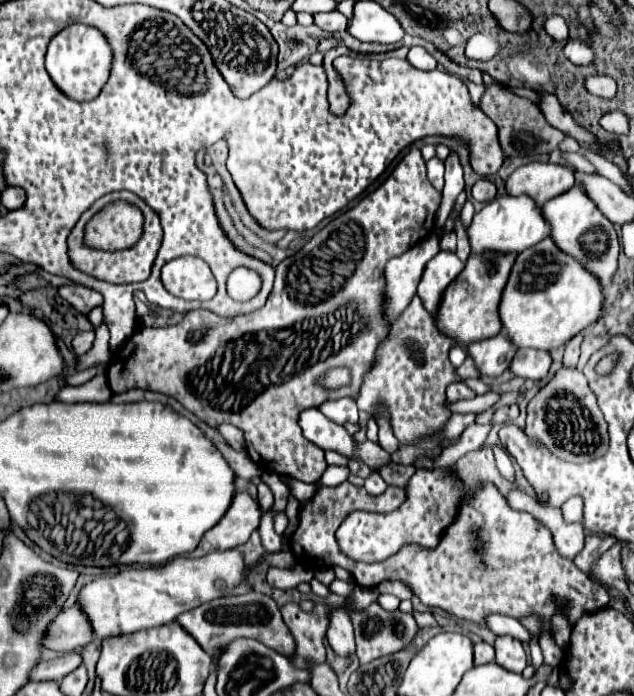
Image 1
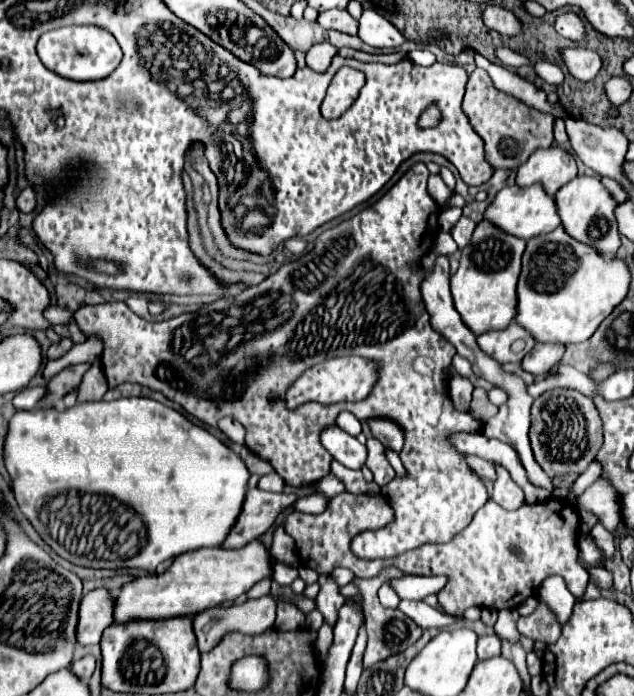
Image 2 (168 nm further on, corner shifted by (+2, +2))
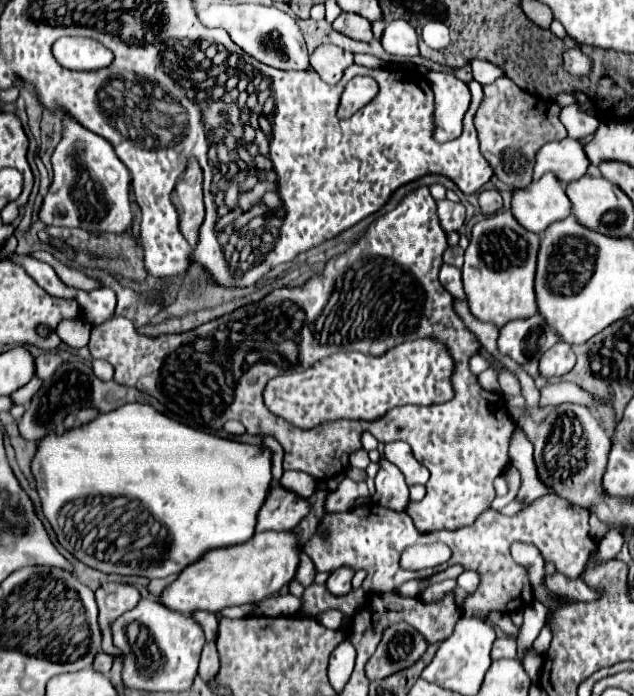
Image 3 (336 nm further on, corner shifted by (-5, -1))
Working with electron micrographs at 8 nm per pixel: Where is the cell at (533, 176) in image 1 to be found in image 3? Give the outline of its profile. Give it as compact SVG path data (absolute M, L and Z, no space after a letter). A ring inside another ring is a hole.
M563 138L559 142L549 142L537 152L533 180L539 180L543 174L551 172L557 180L567 186L569 182L579 180L587 172L587 156L583 154L583 146L579 140Z

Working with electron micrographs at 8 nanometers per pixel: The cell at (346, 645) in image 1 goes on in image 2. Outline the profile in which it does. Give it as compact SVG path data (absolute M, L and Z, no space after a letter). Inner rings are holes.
M320 575L318 583L320 583L320 593L316 597L318 611L324 615L324 619L330 625L334 625L336 617L338 617L338 609L344 605L346 599L340 595L338 583L330 575Z

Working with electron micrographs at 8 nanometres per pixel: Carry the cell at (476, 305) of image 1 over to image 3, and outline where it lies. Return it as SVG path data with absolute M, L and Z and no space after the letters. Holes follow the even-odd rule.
M499 212L473 226L469 248L465 250L463 286L471 314L481 320L505 326L517 318L531 318L537 312L533 278L537 264L539 236L523 230L511 212Z

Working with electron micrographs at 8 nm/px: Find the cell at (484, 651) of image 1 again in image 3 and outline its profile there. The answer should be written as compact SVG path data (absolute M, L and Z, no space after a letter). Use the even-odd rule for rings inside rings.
M509 636L497 638L497 640L493 642L491 658L493 658L493 660L501 660L501 658L517 658L517 644L515 644L515 638L509 638Z

